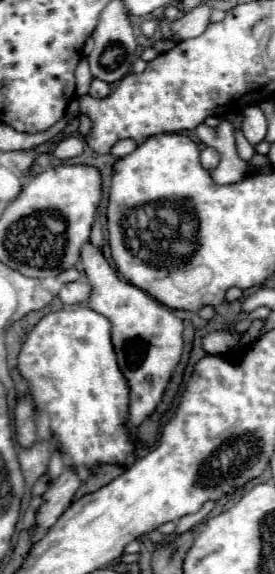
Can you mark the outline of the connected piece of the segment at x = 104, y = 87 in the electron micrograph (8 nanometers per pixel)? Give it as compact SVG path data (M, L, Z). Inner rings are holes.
M94 78L94 80L92 80L92 86L90 86L90 96L104 98L104 96L108 96L108 94L110 94L110 88L112 88L112 86L110 86L108 82Z

